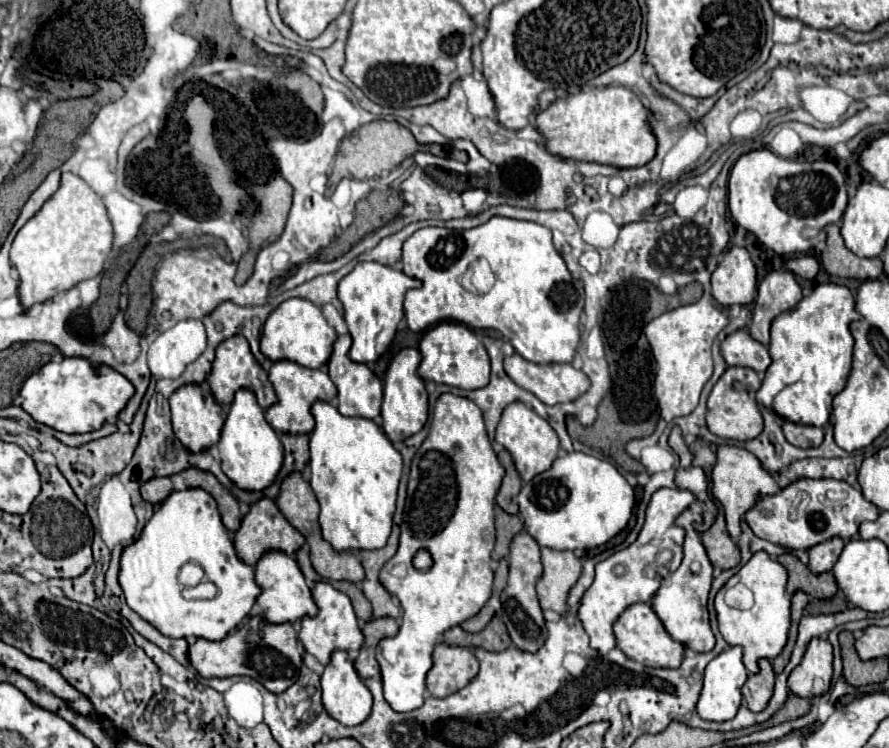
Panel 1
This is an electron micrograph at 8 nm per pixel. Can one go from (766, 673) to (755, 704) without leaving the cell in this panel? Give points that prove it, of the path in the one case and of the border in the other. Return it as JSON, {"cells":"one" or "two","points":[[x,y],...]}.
{"cells":"one","points":[[762,689]]}

